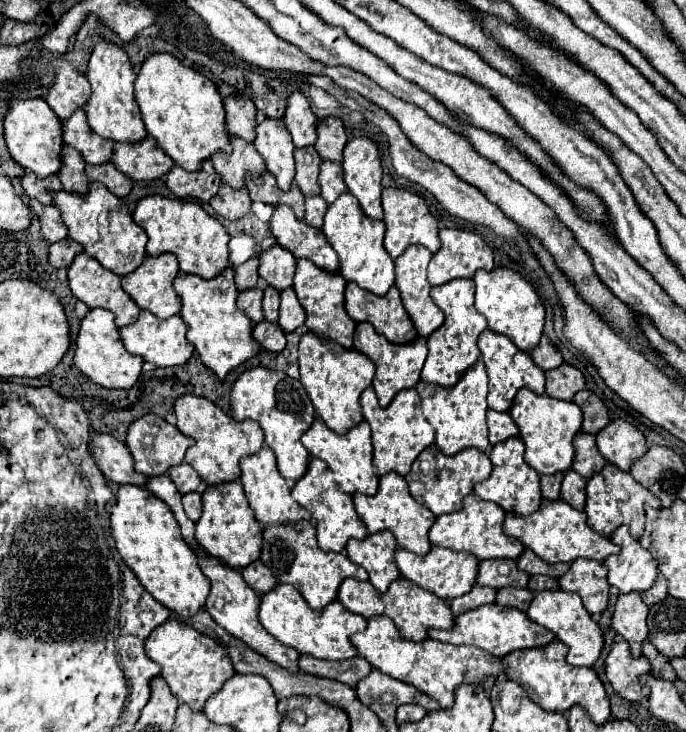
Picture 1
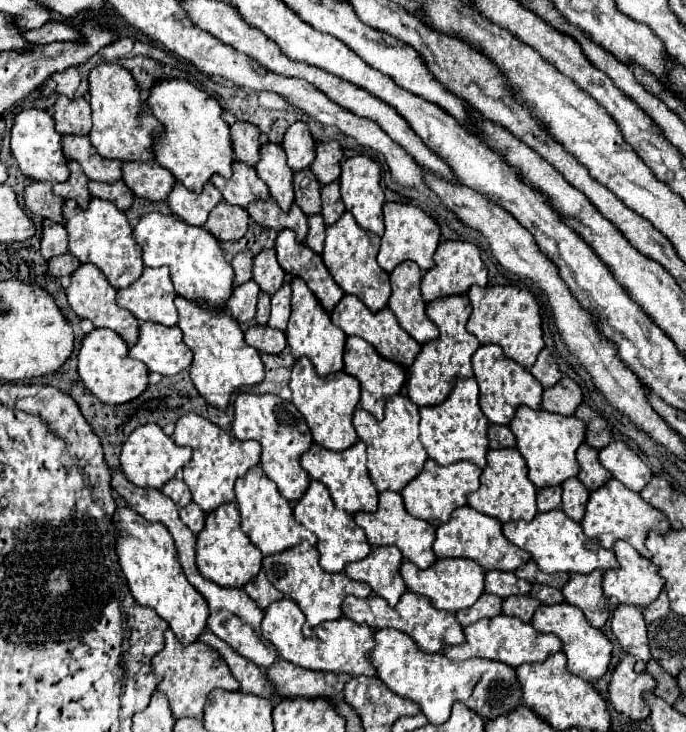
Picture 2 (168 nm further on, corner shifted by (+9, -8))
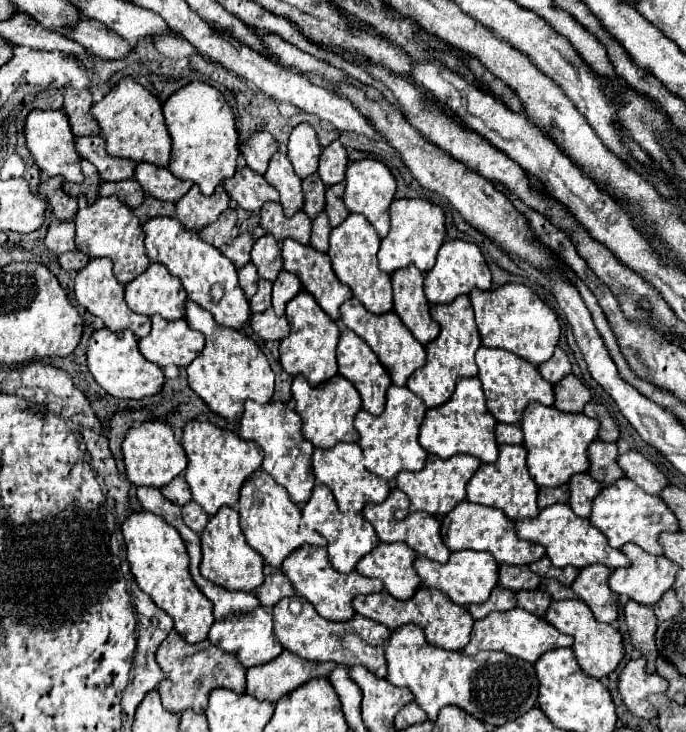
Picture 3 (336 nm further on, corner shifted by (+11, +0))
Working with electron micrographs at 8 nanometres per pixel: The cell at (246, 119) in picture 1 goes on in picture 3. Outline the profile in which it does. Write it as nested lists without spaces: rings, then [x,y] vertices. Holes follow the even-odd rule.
[[[268,131],[254,133],[250,139],[240,143],[240,153],[244,155],[248,167],[260,175],[266,173],[270,157],[278,151],[276,139]]]

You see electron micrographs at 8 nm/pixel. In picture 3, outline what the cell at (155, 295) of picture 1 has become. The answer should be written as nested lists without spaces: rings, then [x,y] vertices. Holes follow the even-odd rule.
[[[152,263],[142,275],[124,287],[126,303],[142,315],[164,315],[166,319],[182,319],[186,315],[186,291],[182,283],[168,273],[164,265]]]

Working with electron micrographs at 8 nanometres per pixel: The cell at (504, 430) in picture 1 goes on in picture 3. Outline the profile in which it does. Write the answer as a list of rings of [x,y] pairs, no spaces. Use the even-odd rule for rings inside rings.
[[[498,423],[496,425],[496,441],[498,445],[520,445],[524,441],[524,433],[520,429],[520,425],[512,423],[512,425],[506,425],[506,423]]]

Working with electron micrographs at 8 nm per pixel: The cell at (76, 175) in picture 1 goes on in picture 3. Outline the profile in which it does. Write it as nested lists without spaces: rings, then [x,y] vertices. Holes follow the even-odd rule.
[[[82,159],[82,173],[84,173],[84,181],[82,183],[66,183],[64,193],[72,195],[72,197],[86,195],[88,201],[96,201],[102,179],[100,179],[96,167],[92,163],[88,163],[86,159]]]

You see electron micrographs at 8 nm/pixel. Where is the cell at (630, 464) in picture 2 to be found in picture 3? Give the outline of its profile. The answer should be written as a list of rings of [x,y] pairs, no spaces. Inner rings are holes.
[[[628,451],[618,457],[618,465],[622,467],[624,475],[640,485],[650,495],[660,495],[664,487],[668,487],[668,479],[658,471],[654,463],[650,463],[638,451]]]

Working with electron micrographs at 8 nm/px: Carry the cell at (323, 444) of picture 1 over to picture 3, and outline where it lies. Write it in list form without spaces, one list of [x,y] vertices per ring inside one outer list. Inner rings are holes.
[[[336,443],[332,449],[314,449],[312,469],[318,483],[332,489],[340,511],[360,513],[368,503],[382,503],[392,489],[392,483],[376,477],[362,465],[362,449],[358,443]]]

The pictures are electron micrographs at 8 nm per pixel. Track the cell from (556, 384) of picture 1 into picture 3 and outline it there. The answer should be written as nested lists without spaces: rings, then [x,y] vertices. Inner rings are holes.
[[[574,375],[564,377],[564,381],[554,385],[556,403],[554,407],[566,413],[582,413],[584,405],[592,401],[592,395],[586,385],[582,385]]]

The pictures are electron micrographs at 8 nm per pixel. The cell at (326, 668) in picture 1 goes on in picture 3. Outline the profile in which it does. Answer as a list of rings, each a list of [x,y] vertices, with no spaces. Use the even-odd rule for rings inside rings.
[[[284,651],[270,663],[250,667],[246,673],[246,693],[258,701],[276,703],[286,693],[298,689],[312,677],[328,677],[334,663],[306,661],[290,651]]]

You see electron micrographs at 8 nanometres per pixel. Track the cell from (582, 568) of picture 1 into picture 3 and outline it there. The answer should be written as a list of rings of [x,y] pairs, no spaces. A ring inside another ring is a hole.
[[[588,565],[572,583],[572,591],[592,609],[594,617],[602,623],[612,623],[618,619],[618,595],[608,587],[610,573],[612,571],[604,565]]]

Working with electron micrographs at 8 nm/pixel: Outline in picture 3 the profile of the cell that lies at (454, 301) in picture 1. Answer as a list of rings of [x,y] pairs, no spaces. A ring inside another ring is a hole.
[[[460,297],[452,301],[452,305],[432,305],[430,309],[432,319],[440,325],[440,335],[432,343],[426,345],[426,365],[416,369],[412,377],[408,379],[408,389],[416,393],[428,409],[434,409],[438,405],[444,405],[456,387],[456,381],[460,377],[476,377],[478,367],[474,363],[474,353],[480,347],[480,333],[474,323],[474,311],[468,297]]]

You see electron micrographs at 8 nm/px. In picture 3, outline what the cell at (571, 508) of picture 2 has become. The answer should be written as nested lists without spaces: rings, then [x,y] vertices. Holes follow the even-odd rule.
[[[578,473],[570,479],[570,507],[580,517],[590,517],[592,501],[602,491],[602,485],[588,473]]]

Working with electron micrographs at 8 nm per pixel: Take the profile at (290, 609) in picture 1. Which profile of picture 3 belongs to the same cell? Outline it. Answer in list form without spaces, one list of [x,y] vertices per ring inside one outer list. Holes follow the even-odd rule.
[[[294,596],[282,599],[274,609],[274,633],[276,639],[284,645],[284,649],[308,659],[308,661],[334,661],[344,663],[348,667],[362,665],[376,677],[386,677],[386,657],[384,657],[384,643],[390,637],[390,629],[366,619],[366,617],[352,617],[352,621],[334,623],[316,613],[316,609],[306,599]]]

